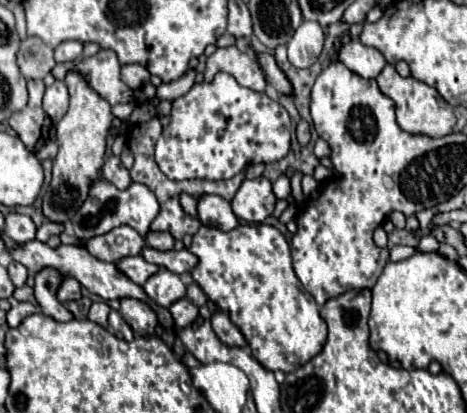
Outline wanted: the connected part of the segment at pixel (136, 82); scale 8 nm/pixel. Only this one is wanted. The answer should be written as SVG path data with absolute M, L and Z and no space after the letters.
M128 64L128 66L122 66L122 80L124 80L124 84L128 84L132 90L138 90L138 88L142 88L144 84L150 82L150 72L148 72L144 66Z

